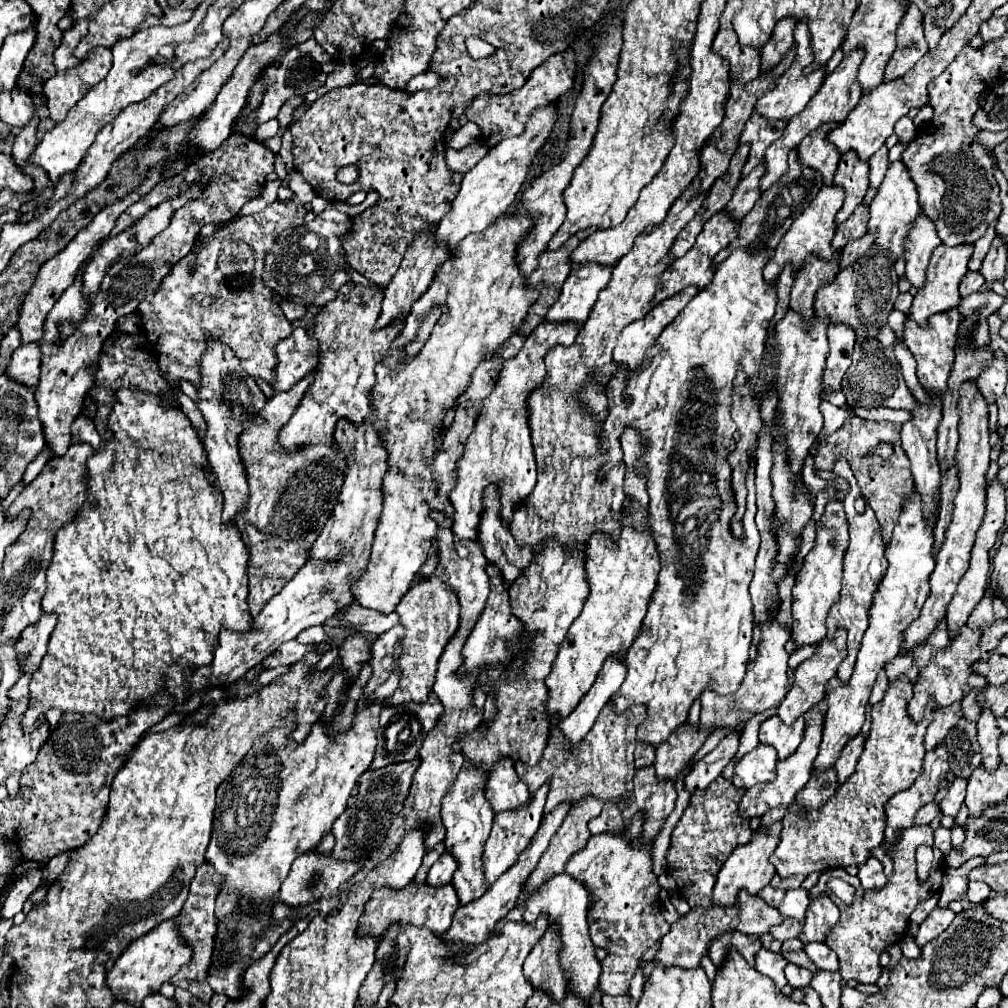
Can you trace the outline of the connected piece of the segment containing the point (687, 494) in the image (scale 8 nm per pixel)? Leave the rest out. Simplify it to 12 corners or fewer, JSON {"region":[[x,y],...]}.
{"region":[[734,250],[610,424],[648,440],[662,570],[614,694],[658,748],[752,640],[754,468],[732,534],[734,378],[770,254]]}

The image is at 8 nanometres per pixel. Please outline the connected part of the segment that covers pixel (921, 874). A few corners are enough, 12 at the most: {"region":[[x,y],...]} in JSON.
{"region":[[933,848],[916,850],[917,876],[926,880],[934,860]]}

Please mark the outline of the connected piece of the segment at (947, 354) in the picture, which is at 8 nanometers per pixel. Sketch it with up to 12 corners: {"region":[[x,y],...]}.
{"region":[[960,312],[934,314],[926,330],[906,320],[904,340],[926,390],[944,394]]}

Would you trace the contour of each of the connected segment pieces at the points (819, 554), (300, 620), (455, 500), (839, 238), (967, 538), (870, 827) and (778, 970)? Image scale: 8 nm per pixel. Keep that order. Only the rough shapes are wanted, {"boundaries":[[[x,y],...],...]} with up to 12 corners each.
{"boundaries":[[[828,502],[792,590],[792,638],[826,638],[848,546],[844,504]],[[340,418],[348,470],[308,562],[254,618],[222,630],[194,692],[236,682],[354,602],[382,514],[388,454]],[[542,322],[502,364],[458,460],[454,538],[476,540],[482,490],[502,520],[536,484],[528,398],[574,326]],[[858,206],[832,240],[834,250],[866,234],[868,208]],[[960,386],[960,488],[930,596],[902,652],[922,646],[968,570],[986,512],[988,402]],[[912,684],[872,706],[856,772],[806,816],[786,814],[778,876],[860,866],[884,804],[922,774],[932,710]],[[764,948],[756,954],[756,970],[772,978],[778,988],[784,976],[786,958]]]}

